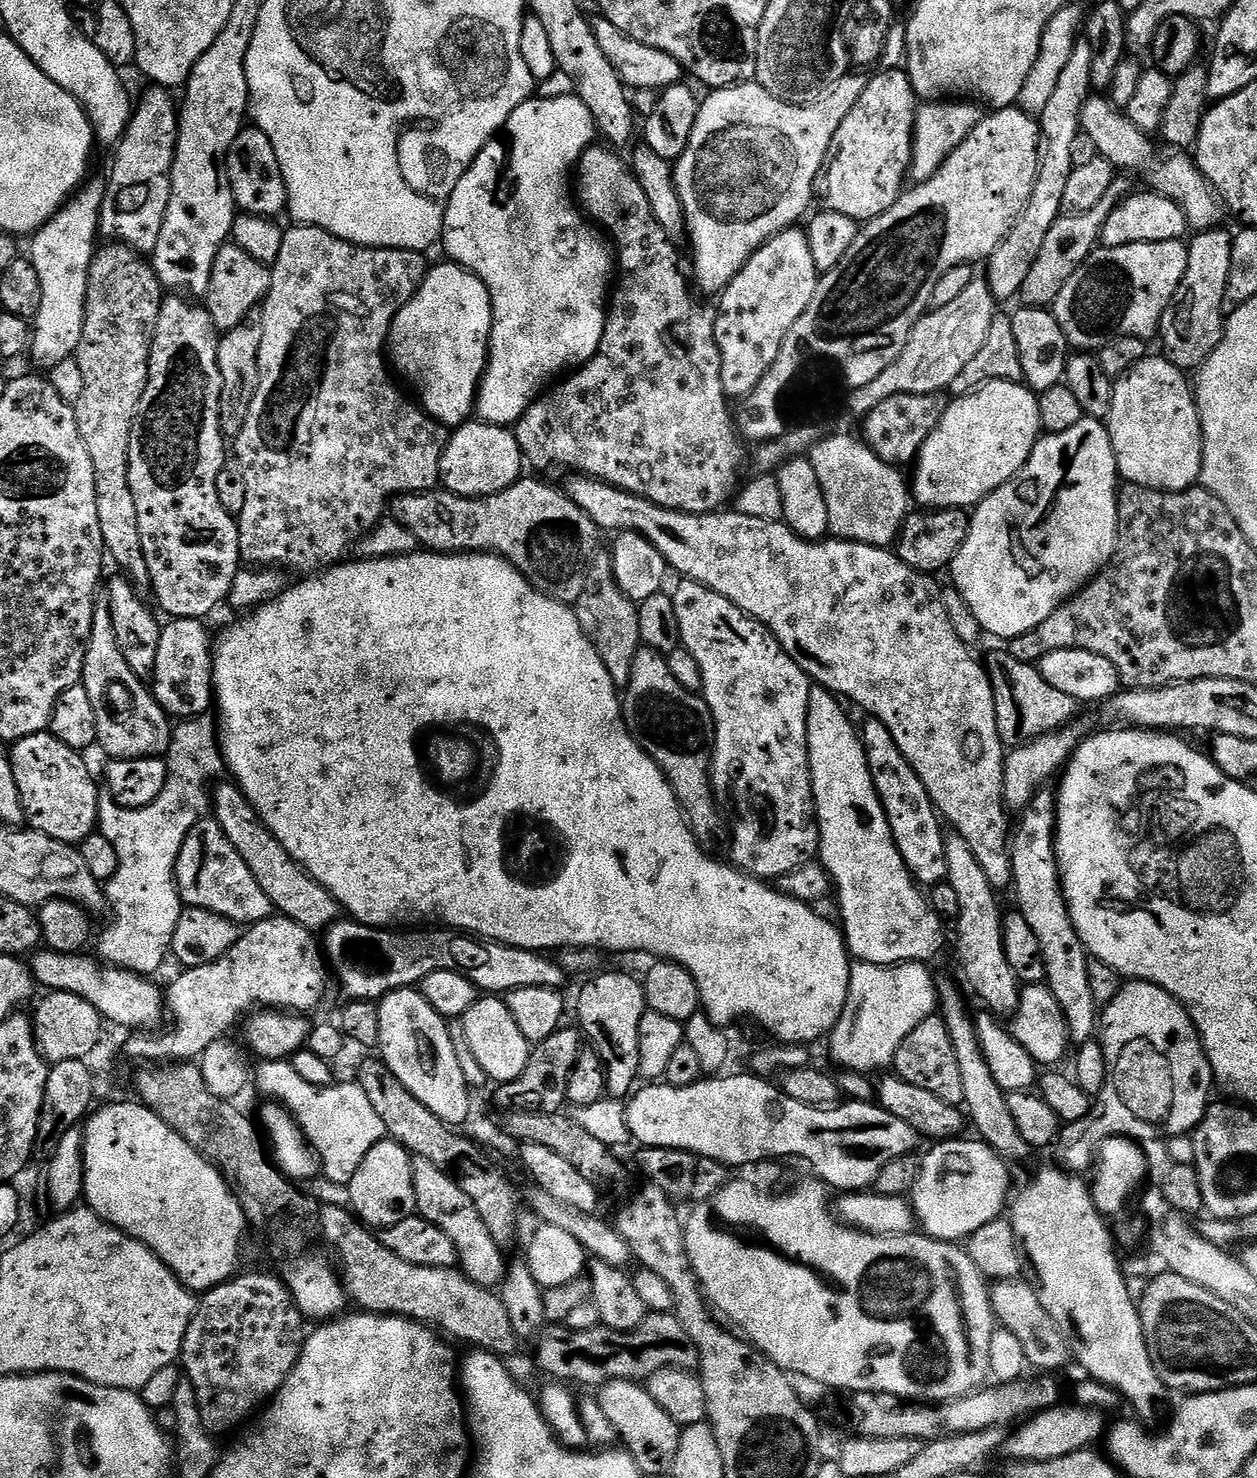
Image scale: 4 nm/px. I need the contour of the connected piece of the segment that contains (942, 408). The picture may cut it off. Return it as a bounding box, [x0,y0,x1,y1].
[862,391,950,466]

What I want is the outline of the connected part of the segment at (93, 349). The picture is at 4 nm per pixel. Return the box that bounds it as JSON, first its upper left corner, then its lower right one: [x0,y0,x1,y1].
[75,242,162,594]

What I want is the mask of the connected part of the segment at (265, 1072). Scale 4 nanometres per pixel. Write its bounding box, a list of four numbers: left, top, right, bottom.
[254,1060,386,1186]

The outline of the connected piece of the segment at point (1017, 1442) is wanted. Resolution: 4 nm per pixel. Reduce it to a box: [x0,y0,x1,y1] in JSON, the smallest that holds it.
[1002,1402,1106,1462]

